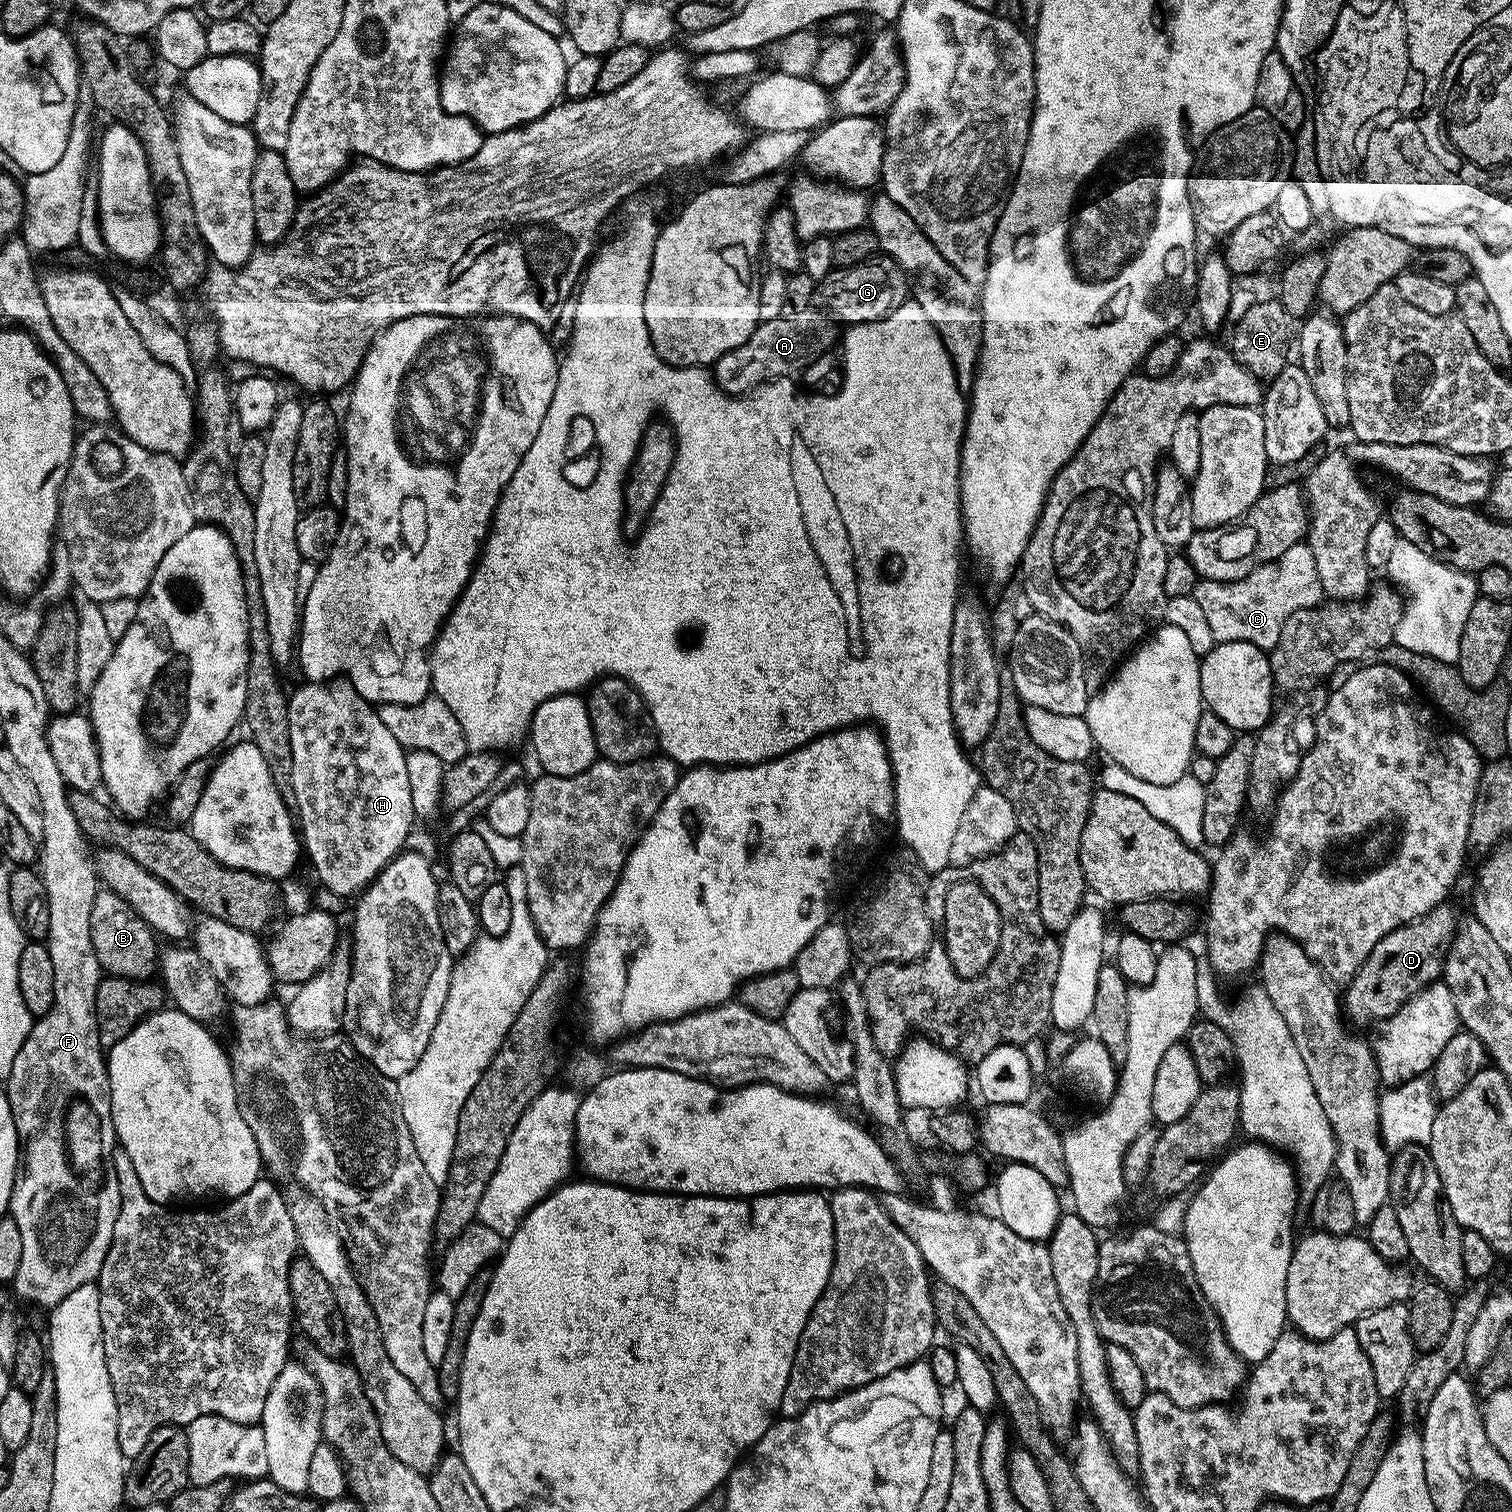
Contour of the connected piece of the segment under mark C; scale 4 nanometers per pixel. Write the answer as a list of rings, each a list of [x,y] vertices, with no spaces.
[[[1306,542],[1294,545],[1277,560],[1272,560],[1268,564],[1255,565],[1246,578],[1238,578],[1237,580],[1208,579],[1212,580],[1201,579],[1191,596],[1198,602],[1198,607],[1203,611],[1206,622],[1210,626],[1211,632],[1214,633],[1218,644],[1250,642],[1259,648],[1271,650],[1278,642],[1278,638],[1282,634],[1282,626],[1286,622],[1286,618],[1290,618],[1290,614],[1307,608],[1319,608],[1325,599],[1322,582],[1318,576],[1318,566],[1314,564],[1314,554]]]

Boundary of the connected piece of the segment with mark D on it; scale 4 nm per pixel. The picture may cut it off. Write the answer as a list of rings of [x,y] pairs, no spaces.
[[[1445,902],[1434,906],[1434,910],[1425,916],[1419,916],[1386,934],[1386,938],[1382,938],[1382,942],[1370,950],[1366,962],[1362,962],[1342,992],[1342,1008],[1349,1021],[1352,1019],[1360,1028],[1367,1024],[1379,1025],[1424,988],[1441,979],[1444,959],[1448,957],[1458,931],[1458,915],[1450,905]]]

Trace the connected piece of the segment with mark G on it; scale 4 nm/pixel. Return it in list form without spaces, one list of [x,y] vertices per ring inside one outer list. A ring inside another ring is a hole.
[[[877,254],[858,266],[836,268],[831,276],[819,281],[818,304],[833,321],[841,325],[844,323],[844,326],[882,320],[909,299],[908,280],[909,273],[900,268],[898,262],[883,254]]]

